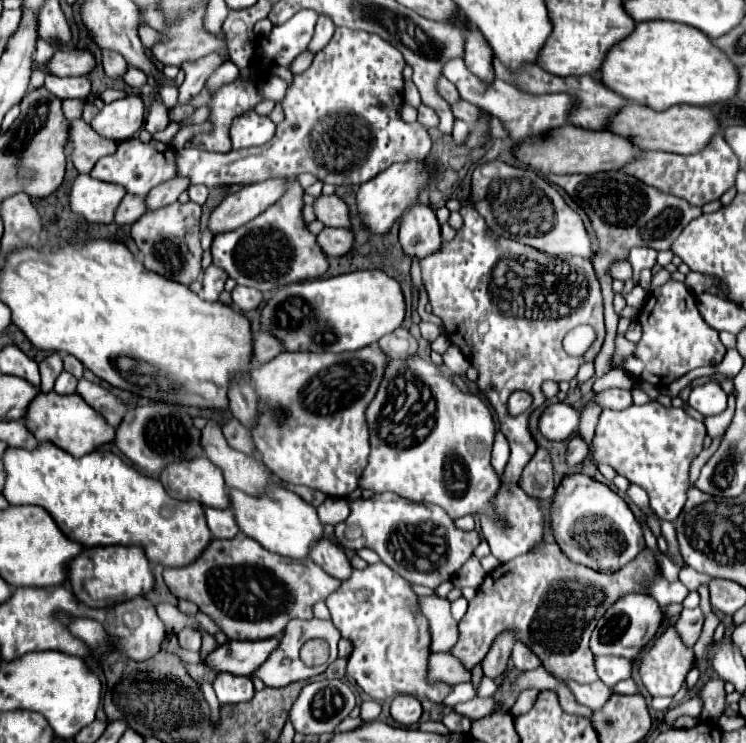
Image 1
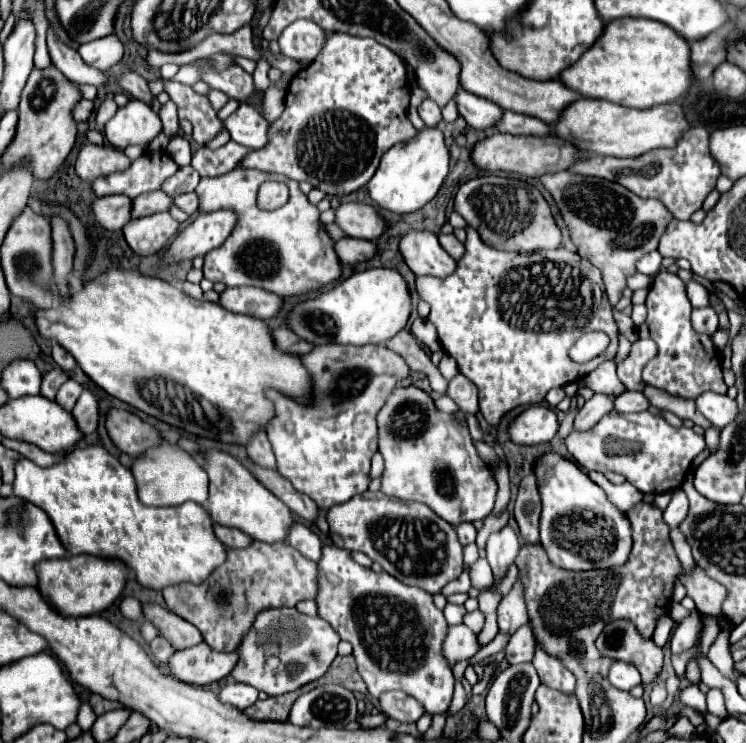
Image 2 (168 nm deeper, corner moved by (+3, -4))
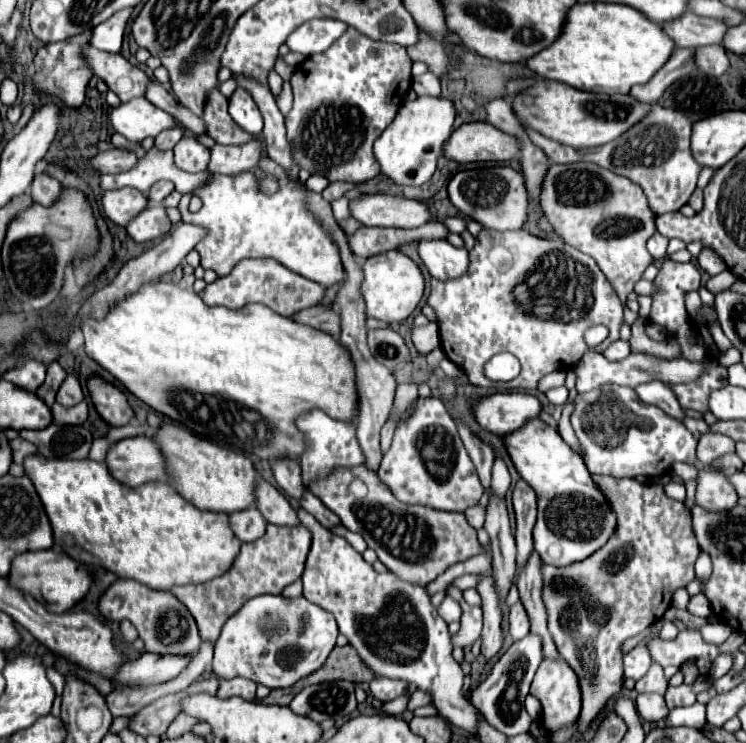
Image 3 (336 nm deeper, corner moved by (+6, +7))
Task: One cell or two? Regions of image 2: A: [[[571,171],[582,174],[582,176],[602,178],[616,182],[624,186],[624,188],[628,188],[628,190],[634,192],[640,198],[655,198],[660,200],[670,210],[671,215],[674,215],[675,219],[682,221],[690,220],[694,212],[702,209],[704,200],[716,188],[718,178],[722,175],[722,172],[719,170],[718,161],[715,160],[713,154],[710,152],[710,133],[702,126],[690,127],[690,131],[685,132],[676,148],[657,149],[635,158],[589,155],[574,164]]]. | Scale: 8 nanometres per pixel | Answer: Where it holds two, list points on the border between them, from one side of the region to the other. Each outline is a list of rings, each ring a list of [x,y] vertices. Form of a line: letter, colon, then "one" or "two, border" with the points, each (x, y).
A: one

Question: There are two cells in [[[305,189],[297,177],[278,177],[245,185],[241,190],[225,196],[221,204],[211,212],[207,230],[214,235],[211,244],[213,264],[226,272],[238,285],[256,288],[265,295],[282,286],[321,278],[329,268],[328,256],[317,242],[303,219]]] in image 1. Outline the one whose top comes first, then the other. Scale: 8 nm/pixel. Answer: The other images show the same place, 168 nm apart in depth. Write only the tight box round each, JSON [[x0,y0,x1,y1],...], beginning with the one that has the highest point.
[[207,178,286,236],[210,177,330,295]]

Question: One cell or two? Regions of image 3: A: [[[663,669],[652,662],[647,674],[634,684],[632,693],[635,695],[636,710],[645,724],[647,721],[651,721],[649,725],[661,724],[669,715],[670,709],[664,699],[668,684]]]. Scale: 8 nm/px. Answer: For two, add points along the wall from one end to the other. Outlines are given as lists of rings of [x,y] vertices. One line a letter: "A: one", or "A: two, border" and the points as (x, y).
A: two, border (635, 695), (653, 692), (663, 696)

